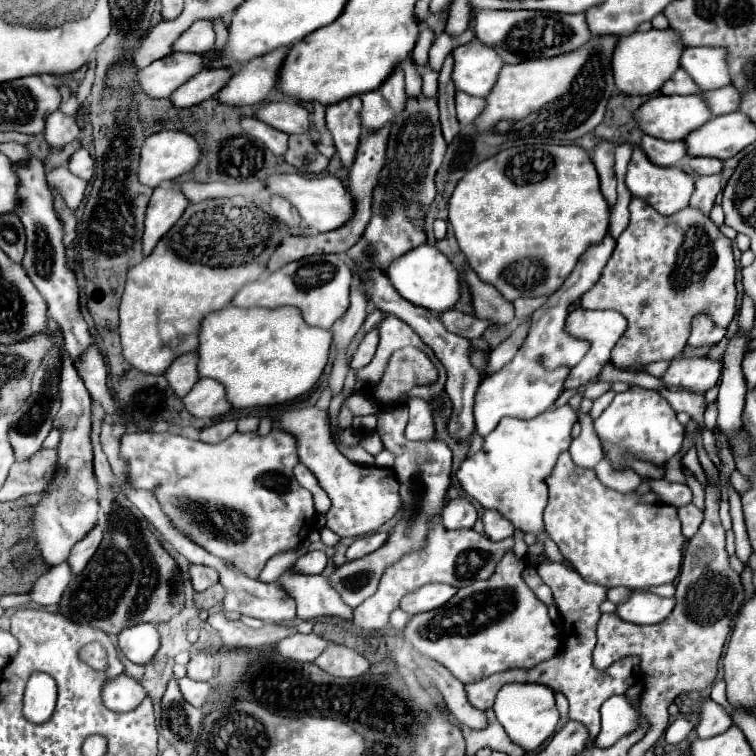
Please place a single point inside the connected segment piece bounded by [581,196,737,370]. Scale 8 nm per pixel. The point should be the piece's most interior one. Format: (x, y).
(664, 269)

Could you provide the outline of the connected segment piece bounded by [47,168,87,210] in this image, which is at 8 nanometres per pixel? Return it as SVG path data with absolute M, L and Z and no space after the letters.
M61 168L61 170L55 170L53 174L47 174L47 184L57 186L63 192L63 198L71 210L77 210L81 206L81 202L85 198L87 182L73 176L67 168Z

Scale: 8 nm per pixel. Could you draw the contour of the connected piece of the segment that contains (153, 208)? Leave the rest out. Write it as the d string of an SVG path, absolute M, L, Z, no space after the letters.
M163 186L155 188L149 208L147 208L147 218L145 218L145 234L143 234L143 254L145 256L153 252L155 244L181 218L187 206L189 206L189 200L185 198L181 190L163 188Z

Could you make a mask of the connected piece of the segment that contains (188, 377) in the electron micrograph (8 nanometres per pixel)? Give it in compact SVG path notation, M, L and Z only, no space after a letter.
M183 354L165 372L165 378L169 380L169 384L173 386L173 390L175 390L175 394L179 398L183 398L193 388L193 384L199 380L199 376L197 376L197 360L199 360L197 354Z

